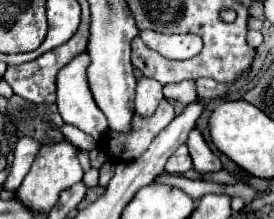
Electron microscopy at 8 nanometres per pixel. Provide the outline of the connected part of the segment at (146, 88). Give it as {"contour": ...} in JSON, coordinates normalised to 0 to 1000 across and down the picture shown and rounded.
{"contour":[[[544,352],[500,361],[500,406],[493,406],[493,507],[500,516],[558,525],[558,507],[573,498],[588,452],[595,452],[588,379],[573,379]]]}

